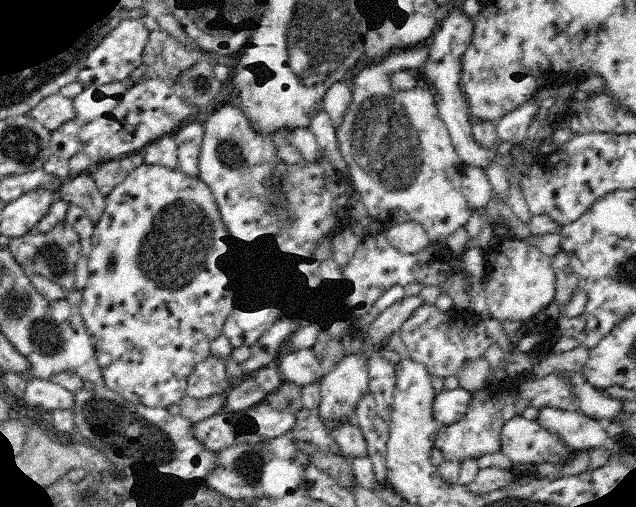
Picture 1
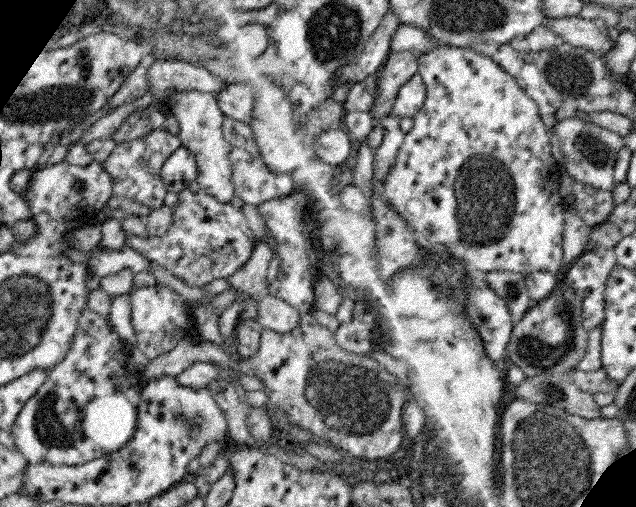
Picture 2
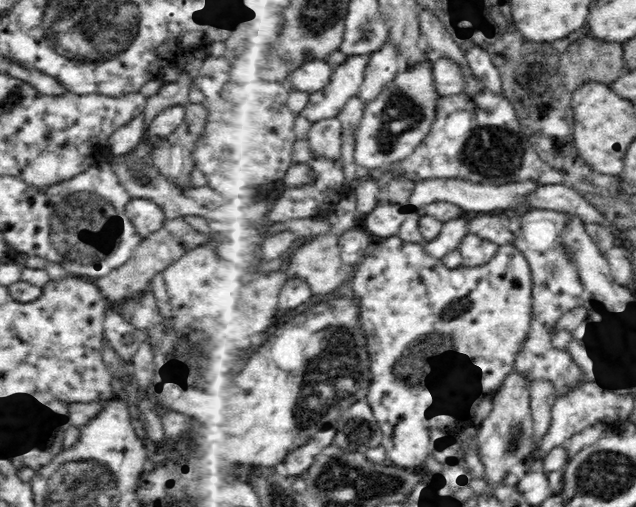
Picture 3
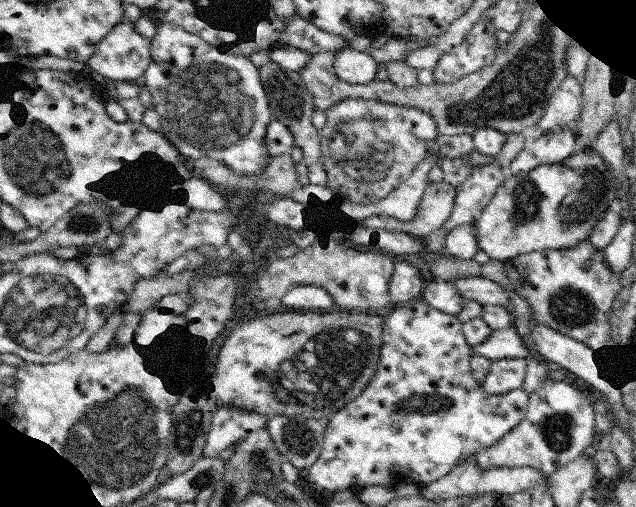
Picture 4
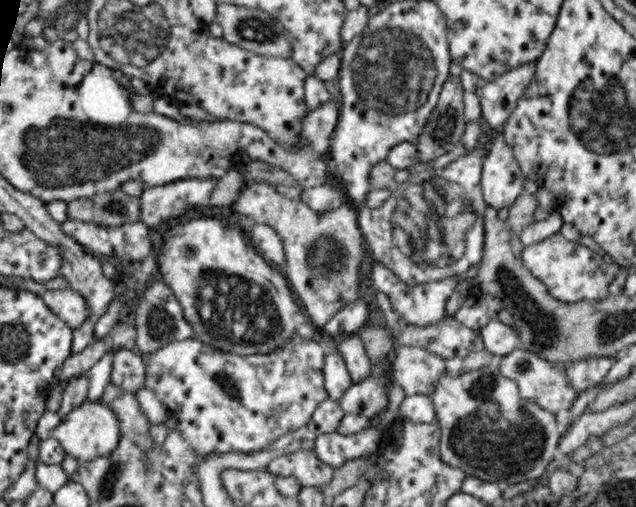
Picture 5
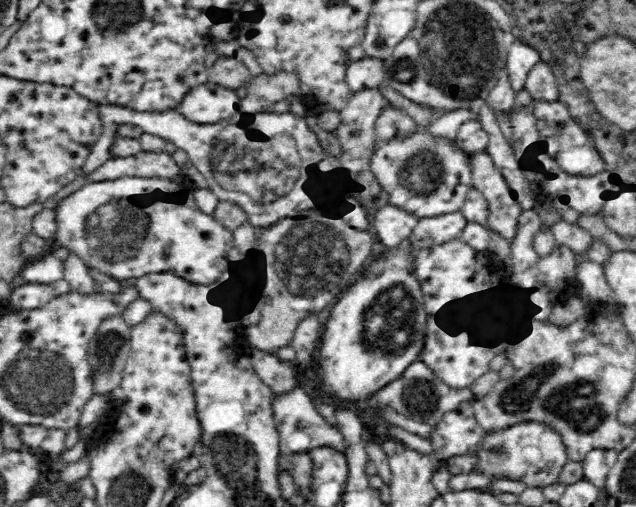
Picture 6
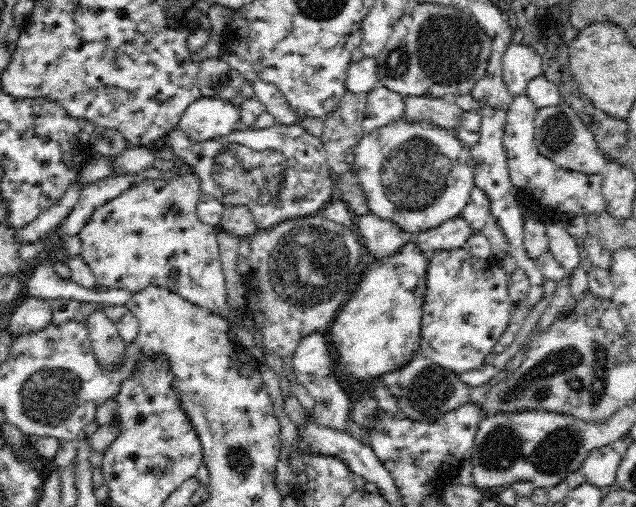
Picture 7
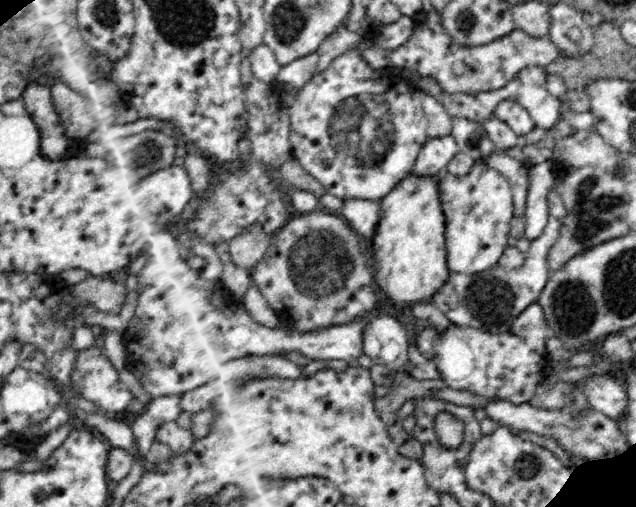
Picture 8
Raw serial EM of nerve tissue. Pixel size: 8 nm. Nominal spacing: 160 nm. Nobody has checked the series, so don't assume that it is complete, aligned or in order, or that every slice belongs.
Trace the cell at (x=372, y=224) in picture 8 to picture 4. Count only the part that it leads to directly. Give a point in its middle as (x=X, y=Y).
(x=486, y=292)

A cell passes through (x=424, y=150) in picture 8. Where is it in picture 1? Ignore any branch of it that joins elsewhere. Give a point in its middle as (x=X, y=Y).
(x=300, y=367)

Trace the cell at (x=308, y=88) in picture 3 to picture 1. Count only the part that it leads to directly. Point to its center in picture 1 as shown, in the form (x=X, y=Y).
(x=449, y=406)

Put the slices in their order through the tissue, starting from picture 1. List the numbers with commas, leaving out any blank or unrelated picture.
1, 2, 3, 4, 5, 6, 7, 8

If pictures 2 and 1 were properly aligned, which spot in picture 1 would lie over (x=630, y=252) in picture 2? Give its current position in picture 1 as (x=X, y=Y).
(x=60, y=140)

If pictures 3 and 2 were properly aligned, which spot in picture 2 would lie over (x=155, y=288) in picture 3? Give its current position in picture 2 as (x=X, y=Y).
(x=282, y=393)

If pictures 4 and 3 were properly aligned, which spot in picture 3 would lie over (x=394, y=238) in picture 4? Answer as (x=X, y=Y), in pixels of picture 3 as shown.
(x=314, y=216)

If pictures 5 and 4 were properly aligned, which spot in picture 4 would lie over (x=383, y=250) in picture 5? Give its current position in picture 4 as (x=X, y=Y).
(x=357, y=210)

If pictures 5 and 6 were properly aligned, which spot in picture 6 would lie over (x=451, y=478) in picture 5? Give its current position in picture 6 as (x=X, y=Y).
(x=502, y=87)

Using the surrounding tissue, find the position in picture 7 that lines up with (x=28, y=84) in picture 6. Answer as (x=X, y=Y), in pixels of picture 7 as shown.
(x=18, y=96)

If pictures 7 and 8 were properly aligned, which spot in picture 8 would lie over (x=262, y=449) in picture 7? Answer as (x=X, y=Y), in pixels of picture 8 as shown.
(x=375, y=439)

